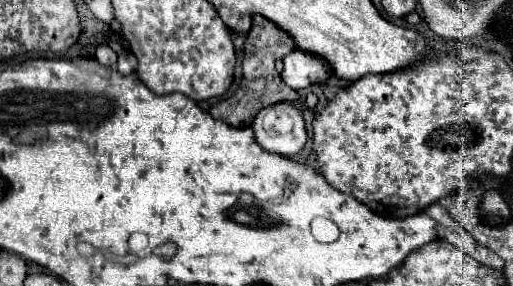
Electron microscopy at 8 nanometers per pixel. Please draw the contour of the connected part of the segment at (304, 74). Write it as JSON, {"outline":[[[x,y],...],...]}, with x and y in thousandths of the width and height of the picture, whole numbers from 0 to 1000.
{"outline":[[[575,171],[571,185],[563,185],[552,206],[552,220],[556,220],[556,241],[548,269],[575,318],[598,311],[614,290],[637,290],[637,276],[645,269],[645,248],[630,206],[587,171]]]}

